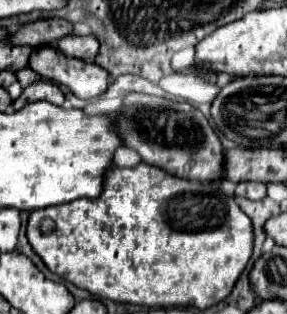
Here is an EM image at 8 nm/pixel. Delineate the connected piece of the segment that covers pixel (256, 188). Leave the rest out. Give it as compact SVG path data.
M239 182L235 188L235 196L243 196L249 200L265 198L265 184L261 182Z

